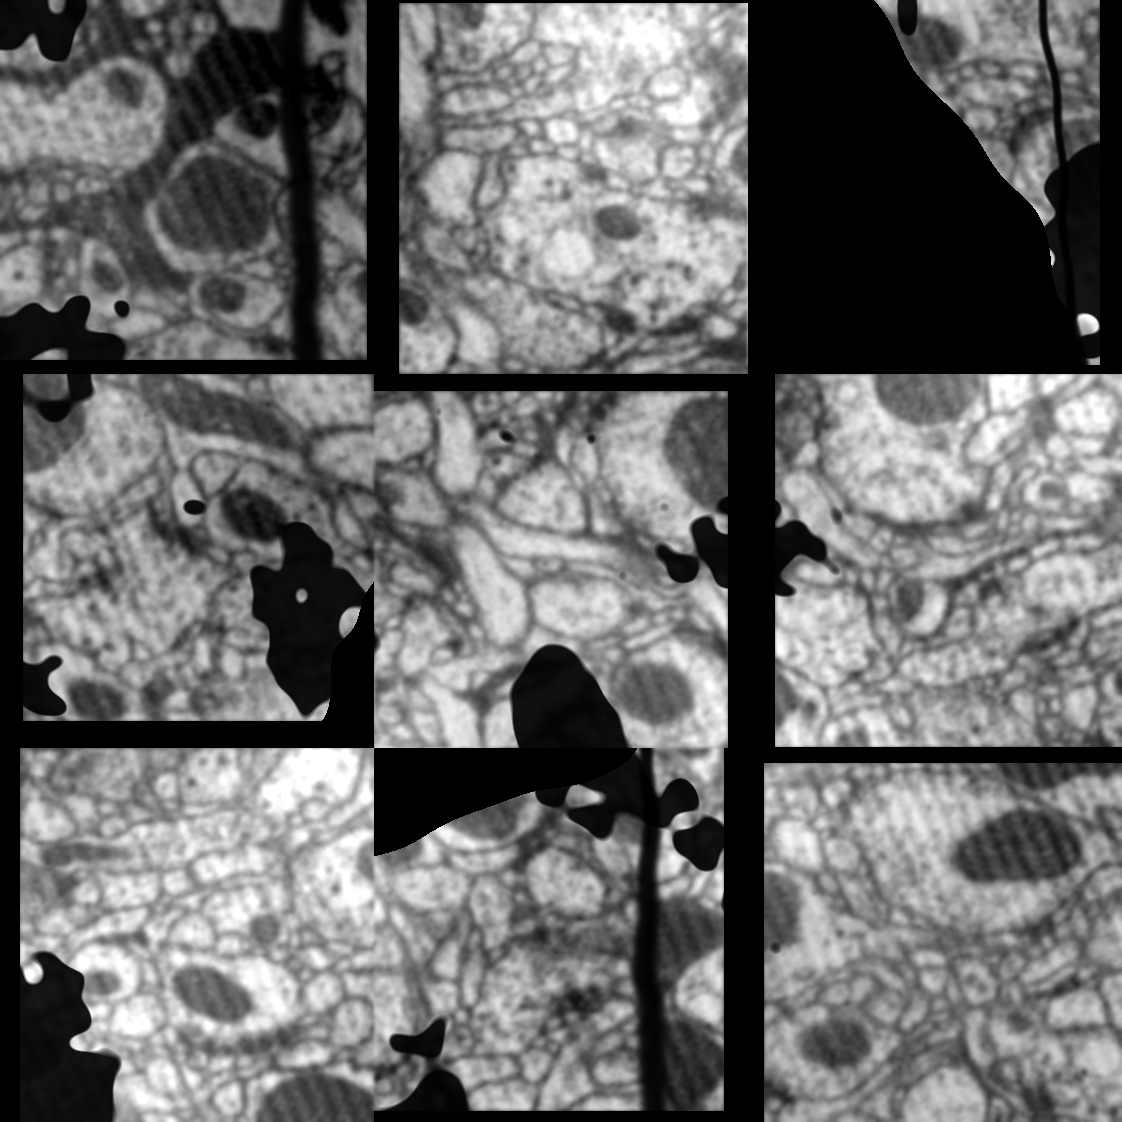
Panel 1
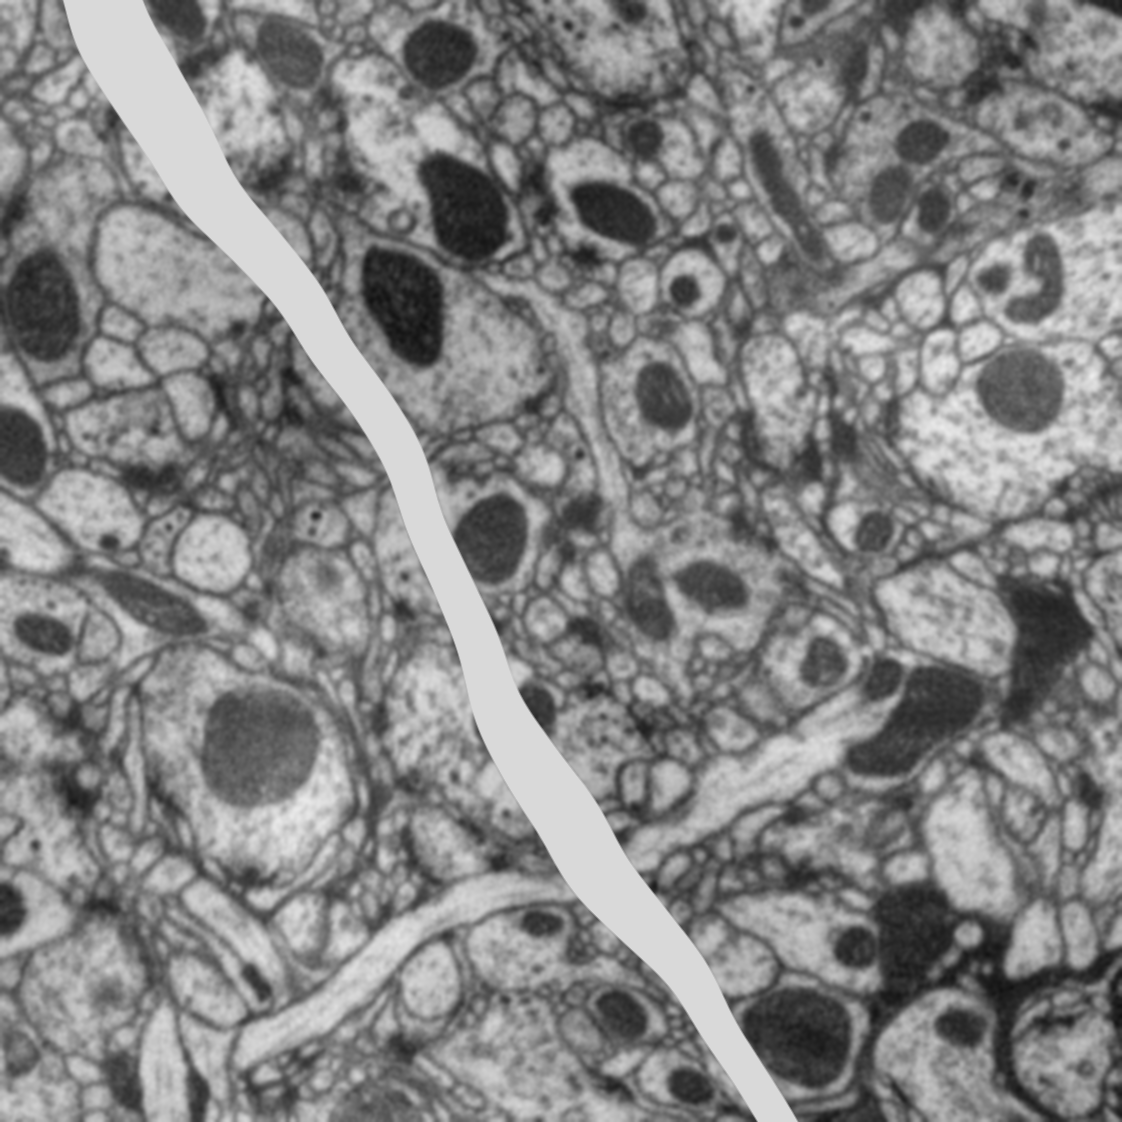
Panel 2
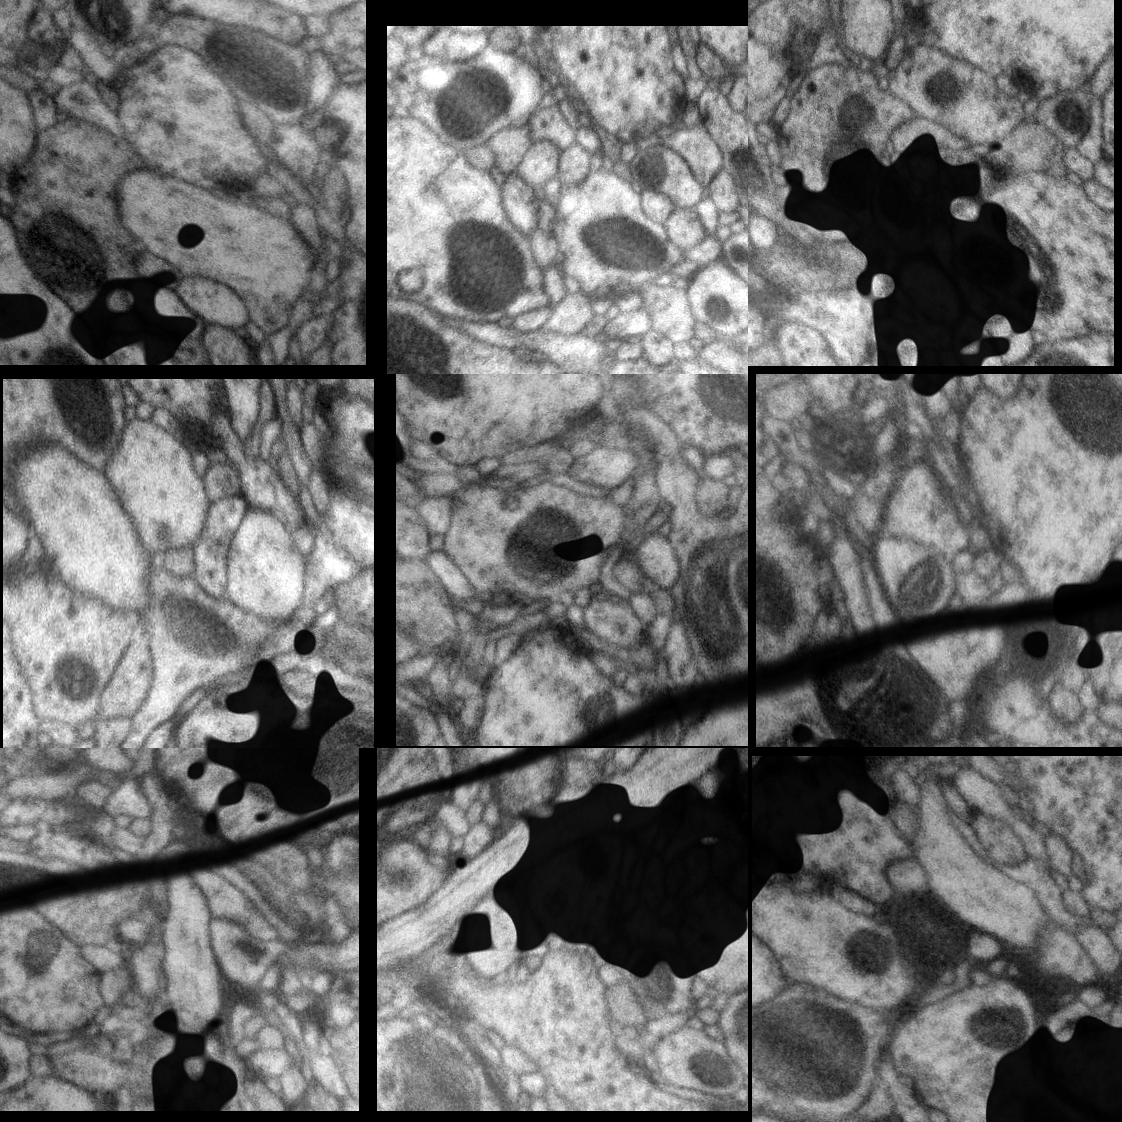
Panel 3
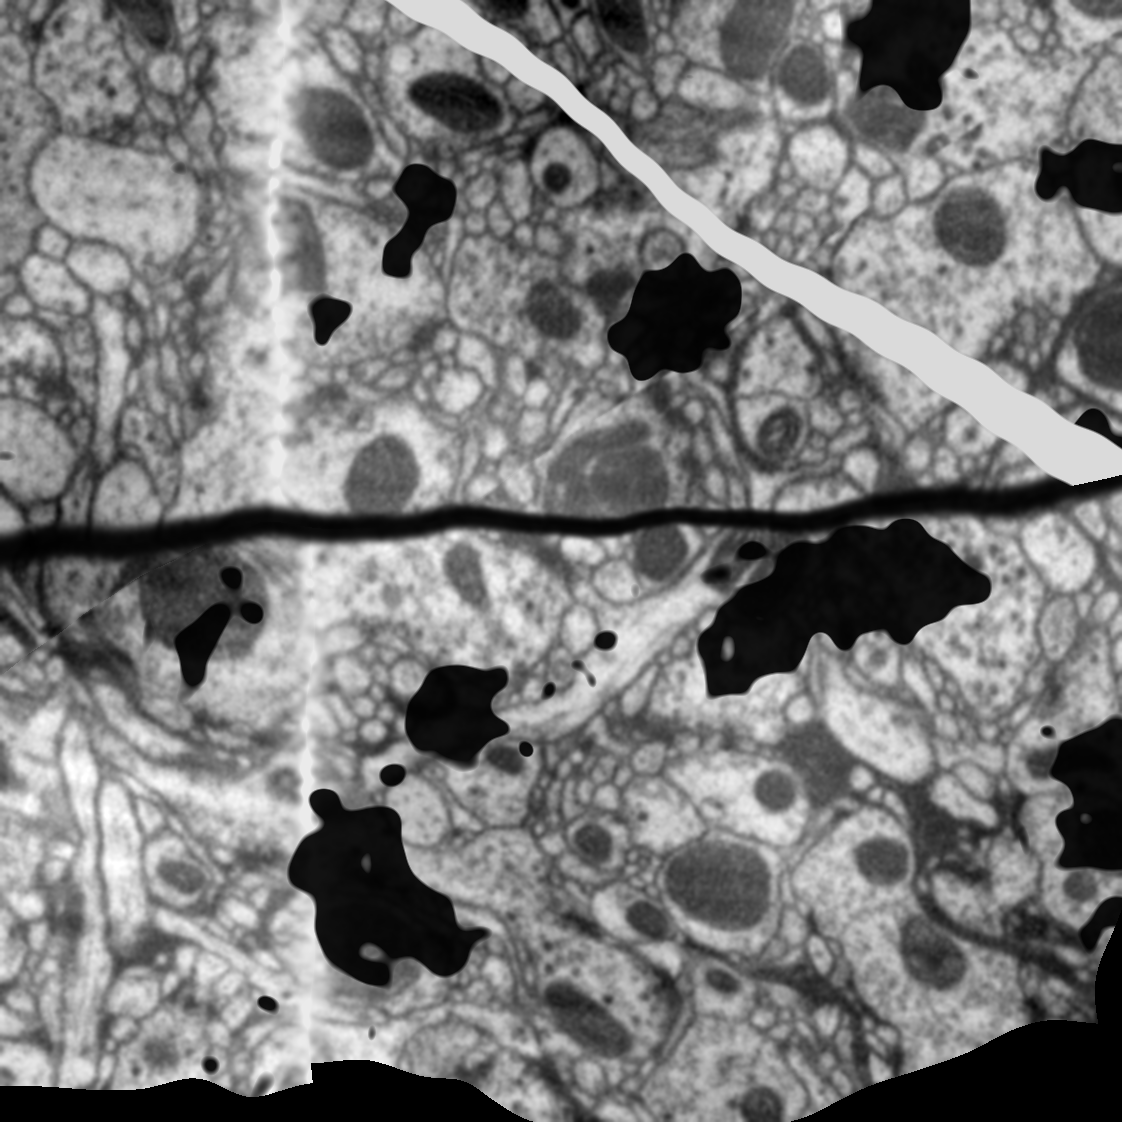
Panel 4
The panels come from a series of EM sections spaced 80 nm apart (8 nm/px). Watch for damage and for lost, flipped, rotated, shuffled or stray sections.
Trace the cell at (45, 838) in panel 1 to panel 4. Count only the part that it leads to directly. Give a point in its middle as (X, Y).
(701, 88)

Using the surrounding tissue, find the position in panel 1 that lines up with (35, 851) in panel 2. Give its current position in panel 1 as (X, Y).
(100, 638)

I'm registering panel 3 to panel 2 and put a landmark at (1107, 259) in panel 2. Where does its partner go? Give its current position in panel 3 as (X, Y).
(1085, 241)

